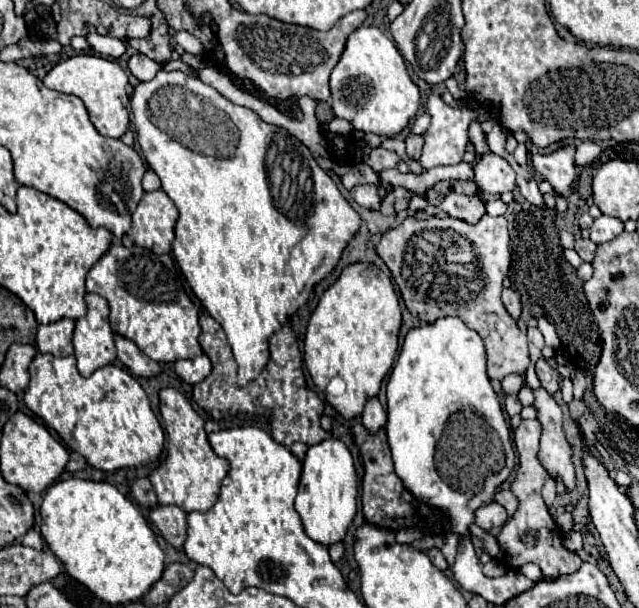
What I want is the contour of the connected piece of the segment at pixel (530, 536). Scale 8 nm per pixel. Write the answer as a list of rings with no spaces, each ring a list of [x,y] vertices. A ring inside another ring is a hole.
[[[522,420],[522,424],[514,430],[514,446],[518,452],[518,470],[516,470],[514,480],[510,482],[510,490],[518,498],[520,506],[496,534],[496,540],[500,546],[498,562],[504,568],[512,568],[512,570],[520,568],[526,562],[534,562],[542,568],[544,578],[556,578],[560,574],[576,572],[578,566],[582,564],[582,560],[576,552],[570,552],[562,546],[562,530],[554,524],[554,520],[540,496],[540,490],[550,476],[536,458],[538,440],[540,440],[540,426],[536,420]]]

